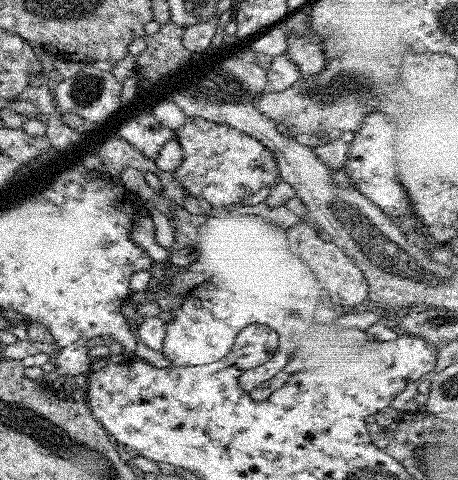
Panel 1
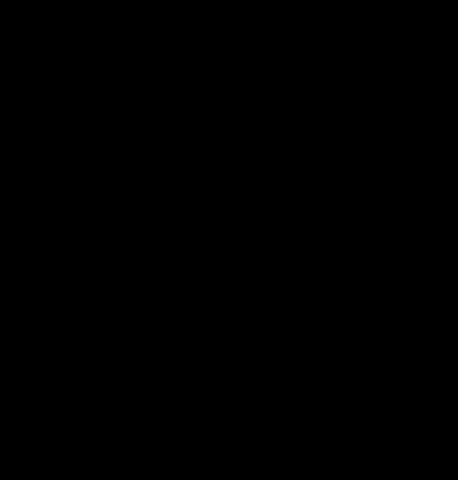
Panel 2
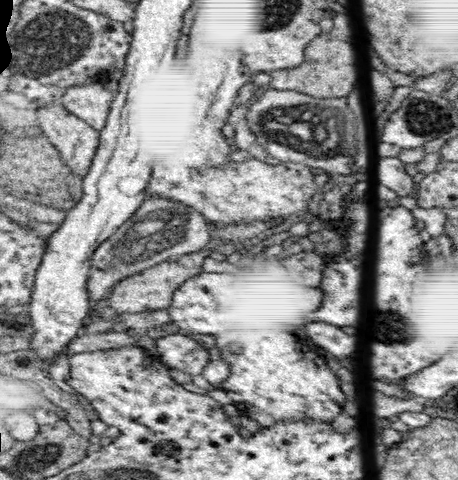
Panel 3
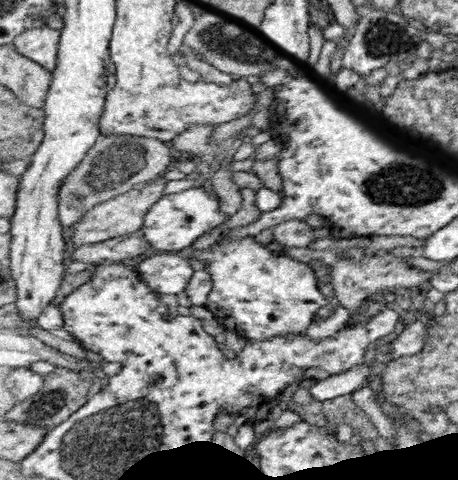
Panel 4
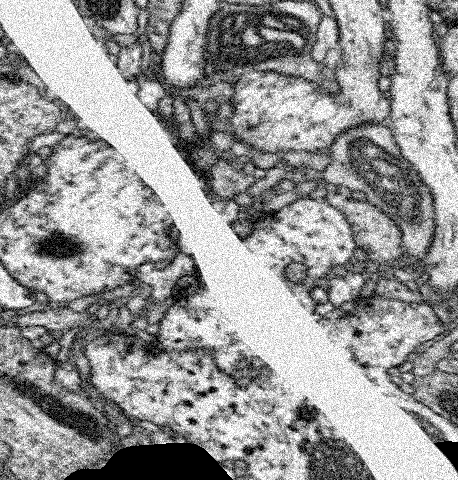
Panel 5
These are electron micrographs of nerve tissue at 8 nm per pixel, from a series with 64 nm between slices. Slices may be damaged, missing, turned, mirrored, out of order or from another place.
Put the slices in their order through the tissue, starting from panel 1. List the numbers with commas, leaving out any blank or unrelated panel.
1, 5, 3, 4

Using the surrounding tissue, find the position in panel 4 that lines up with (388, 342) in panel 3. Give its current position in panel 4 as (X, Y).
(417, 203)

